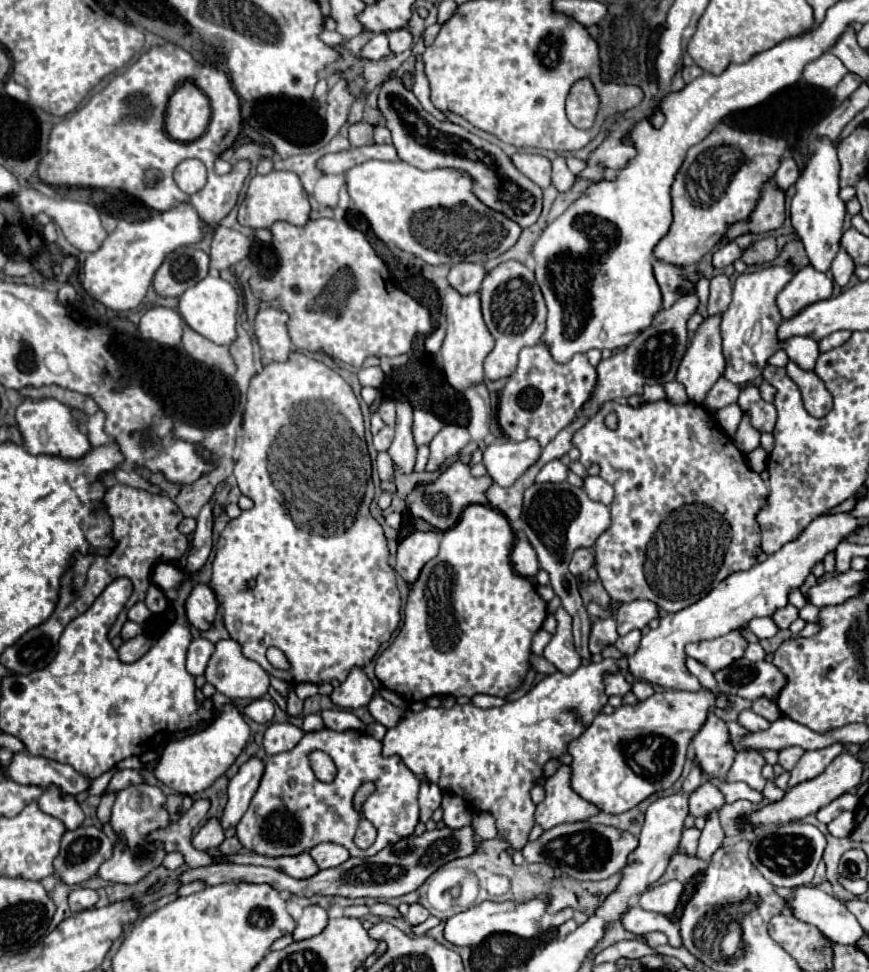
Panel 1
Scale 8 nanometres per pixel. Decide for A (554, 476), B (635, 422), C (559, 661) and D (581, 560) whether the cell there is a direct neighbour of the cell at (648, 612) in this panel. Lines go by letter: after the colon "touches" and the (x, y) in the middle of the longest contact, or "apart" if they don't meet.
A: apart
B: touches (643, 599)
C: apart
D: apart

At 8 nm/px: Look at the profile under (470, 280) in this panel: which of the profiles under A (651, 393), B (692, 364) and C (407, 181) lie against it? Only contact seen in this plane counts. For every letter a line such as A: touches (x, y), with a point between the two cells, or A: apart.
A: apart
B: apart
C: touches (468, 261)

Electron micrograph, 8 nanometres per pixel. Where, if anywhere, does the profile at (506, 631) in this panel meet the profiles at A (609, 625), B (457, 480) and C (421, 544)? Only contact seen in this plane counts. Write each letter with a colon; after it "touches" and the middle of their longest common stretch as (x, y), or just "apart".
A: apart
B: touches (461, 514)
C: touches (429, 559)

